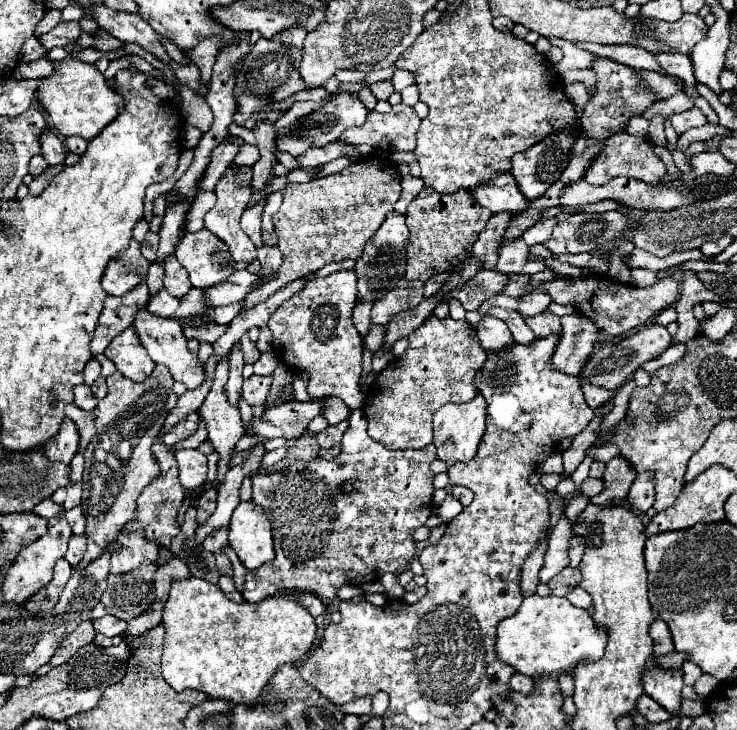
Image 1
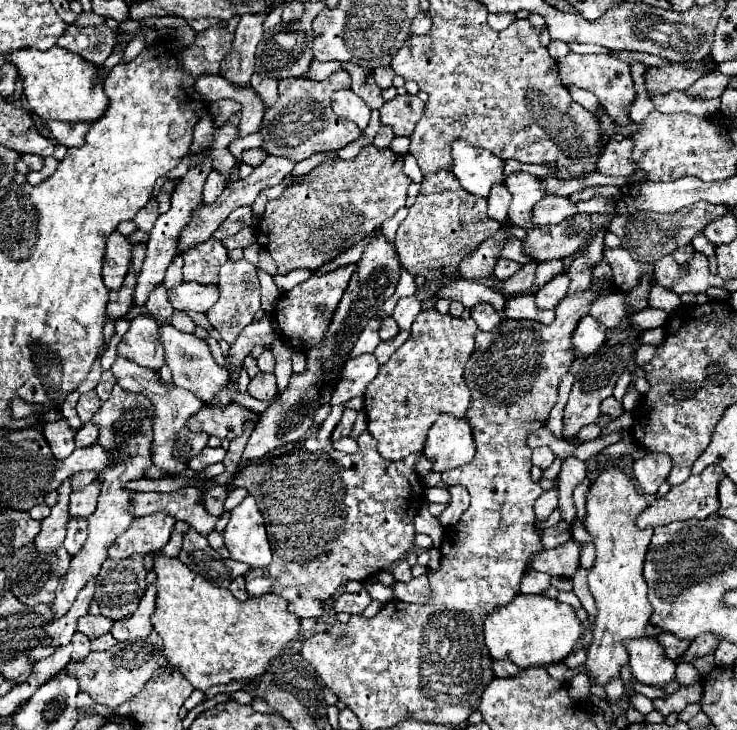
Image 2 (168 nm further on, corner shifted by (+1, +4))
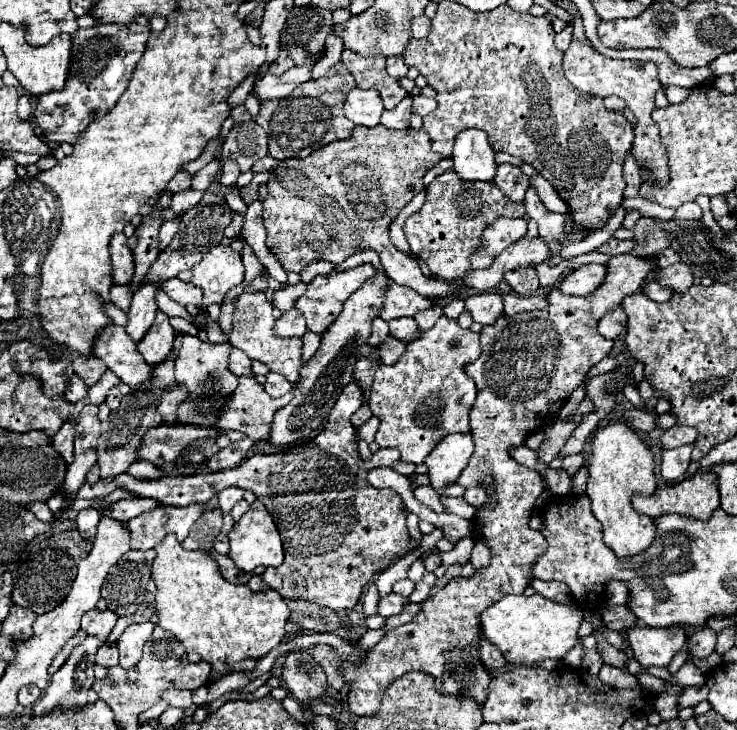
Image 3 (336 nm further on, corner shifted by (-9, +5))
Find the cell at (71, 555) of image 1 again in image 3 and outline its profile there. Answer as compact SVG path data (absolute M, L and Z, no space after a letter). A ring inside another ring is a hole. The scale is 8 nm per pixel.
M86 508L86 510L78 512L74 522L76 522L76 528L78 528L80 536L84 536L84 540L94 540L96 526L100 522L100 512L94 510L94 508Z

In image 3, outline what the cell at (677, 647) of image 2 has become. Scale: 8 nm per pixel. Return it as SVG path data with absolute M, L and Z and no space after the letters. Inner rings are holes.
M704 626L702 630L694 632L688 638L688 656L696 660L704 660L714 652L714 644L716 644L716 632Z

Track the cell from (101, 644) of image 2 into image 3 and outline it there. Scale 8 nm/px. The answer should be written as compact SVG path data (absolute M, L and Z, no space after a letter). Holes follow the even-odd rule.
M104 644L104 646L100 646L98 652L96 652L96 662L100 666L116 666L118 664L116 644Z

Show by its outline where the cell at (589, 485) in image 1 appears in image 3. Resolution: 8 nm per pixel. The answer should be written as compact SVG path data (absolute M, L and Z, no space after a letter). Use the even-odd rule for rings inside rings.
M580 452L580 454L572 454L572 456L566 456L564 462L562 462L562 468L564 468L570 476L574 476L582 466L584 466L584 454L582 454L582 452Z

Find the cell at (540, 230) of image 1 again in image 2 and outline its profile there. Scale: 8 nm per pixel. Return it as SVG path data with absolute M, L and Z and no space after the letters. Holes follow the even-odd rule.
M542 195L542 199L534 205L534 227L556 225L562 223L566 217L574 217L576 213L578 207L574 201L570 201L570 197Z

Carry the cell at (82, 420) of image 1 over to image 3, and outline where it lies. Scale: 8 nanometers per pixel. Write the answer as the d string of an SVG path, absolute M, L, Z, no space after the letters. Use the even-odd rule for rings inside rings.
M76 376L76 380L72 380L72 384L68 384L68 402L76 404L80 402L84 396L88 394L88 386L84 384L84 380L80 376Z

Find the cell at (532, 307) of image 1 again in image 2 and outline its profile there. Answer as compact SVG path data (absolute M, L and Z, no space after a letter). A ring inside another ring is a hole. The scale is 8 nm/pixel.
M562 273L562 275L550 279L542 289L536 291L536 305L540 309L554 309L558 305L558 301L564 299L568 287L570 287L568 273Z

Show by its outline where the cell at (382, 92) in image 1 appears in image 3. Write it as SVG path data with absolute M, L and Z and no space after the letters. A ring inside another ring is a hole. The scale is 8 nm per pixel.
M388 56L388 58L386 58L386 70L388 70L390 76L394 76L394 78L400 80L400 78L406 76L408 66L404 64L402 56Z

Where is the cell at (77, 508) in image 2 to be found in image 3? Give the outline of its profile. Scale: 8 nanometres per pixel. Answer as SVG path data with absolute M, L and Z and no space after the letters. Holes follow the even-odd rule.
M172 354L164 364L154 366L154 380L148 380L148 384L140 384L140 388L132 388L120 402L118 410L110 414L106 422L102 422L102 434L98 438L98 466L100 466L100 478L112 480L118 474L124 474L126 468L136 460L136 448L140 446L142 436L148 428L162 424L160 414L156 412L156 400L160 398L160 388L166 388L168 384L174 384L174 360Z

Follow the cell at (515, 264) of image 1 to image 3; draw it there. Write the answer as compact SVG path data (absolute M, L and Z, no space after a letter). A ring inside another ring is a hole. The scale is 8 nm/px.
M516 268L506 272L504 276L508 280L508 284L514 288L514 292L518 294L534 294L540 286L538 286L538 276L534 268Z

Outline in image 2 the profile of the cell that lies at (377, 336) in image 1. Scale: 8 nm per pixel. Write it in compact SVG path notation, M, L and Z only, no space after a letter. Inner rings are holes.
M384 317L382 319L382 325L380 325L380 339L392 339L398 335L398 323L392 319L392 317Z

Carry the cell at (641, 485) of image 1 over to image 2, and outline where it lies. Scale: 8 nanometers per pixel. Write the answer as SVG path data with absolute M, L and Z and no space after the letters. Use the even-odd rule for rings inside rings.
M648 453L646 457L634 461L636 483L642 489L642 493L648 495L654 495L658 491L658 487L670 475L670 469L672 463L670 463L670 455L666 453Z

